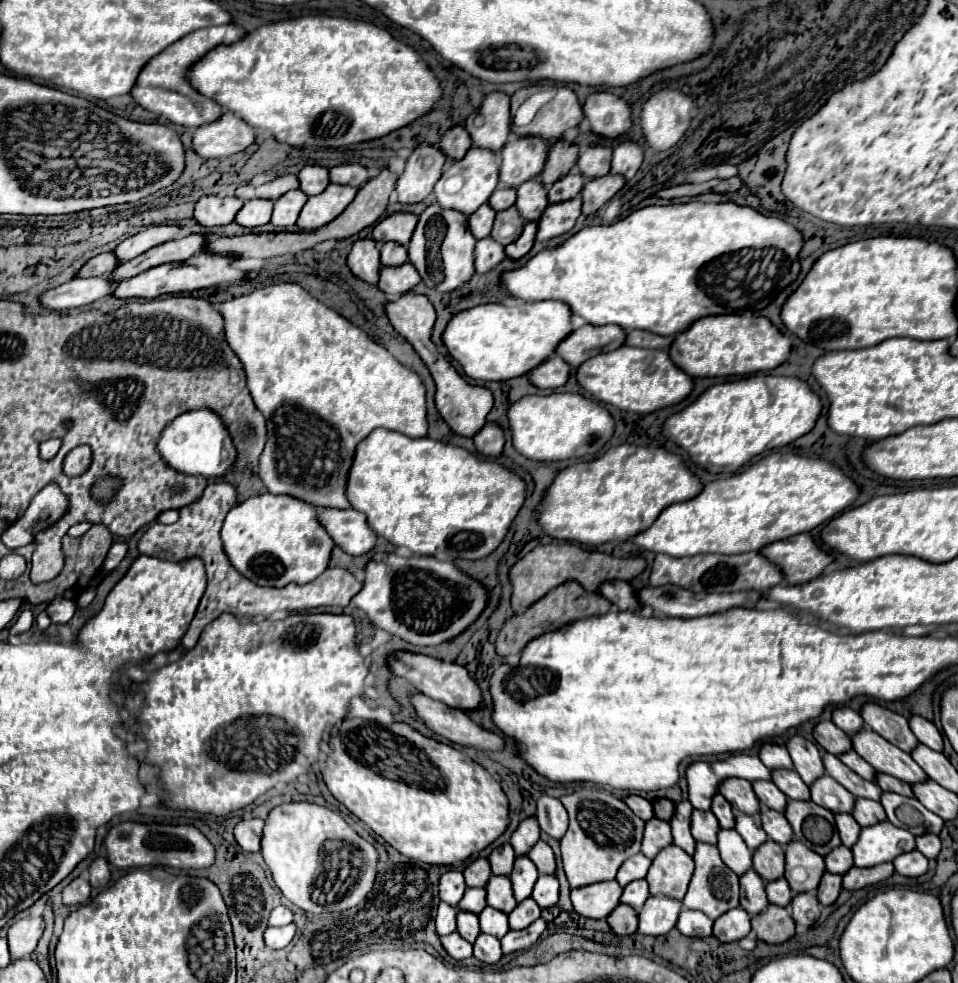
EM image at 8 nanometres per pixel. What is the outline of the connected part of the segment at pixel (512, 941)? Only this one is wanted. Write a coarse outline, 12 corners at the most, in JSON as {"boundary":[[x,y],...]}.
{"boundary":[[538,918],[526,930],[508,930],[500,940],[504,954],[530,948],[546,922]]}

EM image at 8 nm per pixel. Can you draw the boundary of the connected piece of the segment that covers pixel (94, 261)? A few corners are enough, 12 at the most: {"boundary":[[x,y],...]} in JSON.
{"boundary":[[114,252],[90,258],[76,274],[80,278],[112,274],[118,266]]}

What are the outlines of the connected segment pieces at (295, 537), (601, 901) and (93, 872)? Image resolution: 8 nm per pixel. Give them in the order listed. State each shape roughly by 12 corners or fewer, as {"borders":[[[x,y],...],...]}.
{"borders":[[[260,494],[228,510],[232,566],[260,586],[322,574],[316,508]],[[616,880],[570,892],[574,912],[594,920],[618,906]],[[106,858],[90,864],[90,886],[104,888],[110,882]]]}

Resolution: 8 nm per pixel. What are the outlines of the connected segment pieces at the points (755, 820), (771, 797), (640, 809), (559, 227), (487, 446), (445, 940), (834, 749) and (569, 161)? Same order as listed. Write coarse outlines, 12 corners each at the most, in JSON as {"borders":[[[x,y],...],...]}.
{"borders":[[[734,812],[734,830],[750,850],[766,842],[758,816]],[[752,782],[762,806],[784,812],[788,798],[774,782]],[[634,794],[622,798],[638,818],[654,818],[650,800]],[[580,198],[548,204],[536,240],[568,232],[580,216]],[[486,424],[474,446],[482,456],[500,456],[504,434]],[[458,932],[440,936],[452,958],[472,956],[472,944]],[[818,722],[814,740],[830,754],[852,748],[850,738],[832,722]],[[552,142],[538,180],[552,186],[578,160],[578,146]]]}

